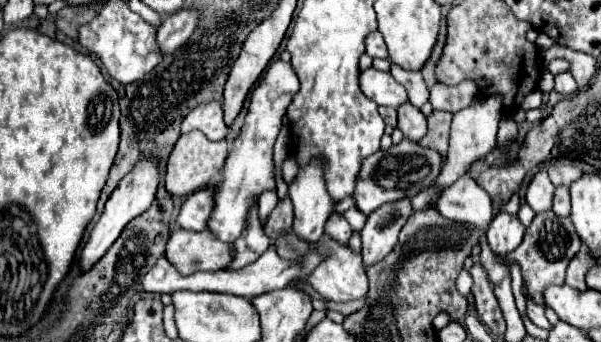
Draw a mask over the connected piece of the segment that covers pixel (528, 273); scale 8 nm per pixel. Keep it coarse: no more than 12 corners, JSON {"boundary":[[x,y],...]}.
{"boundary":[[535,214],[519,248],[495,258],[519,264],[529,298],[563,284],[581,240],[569,218]]}

